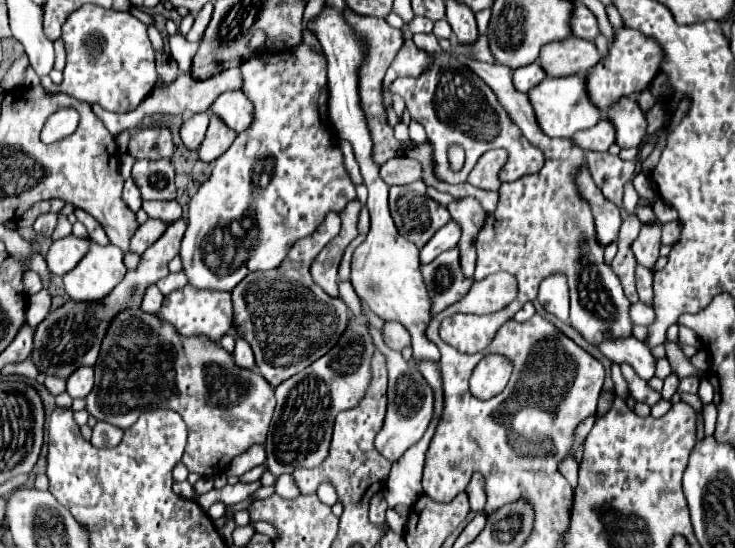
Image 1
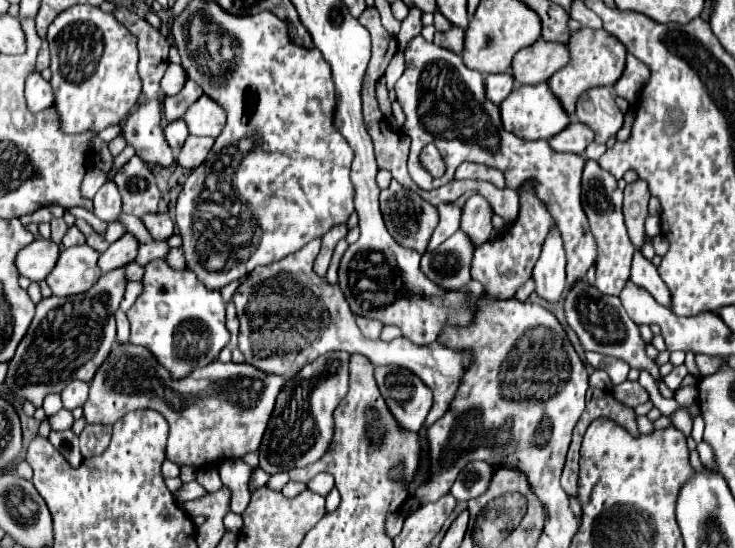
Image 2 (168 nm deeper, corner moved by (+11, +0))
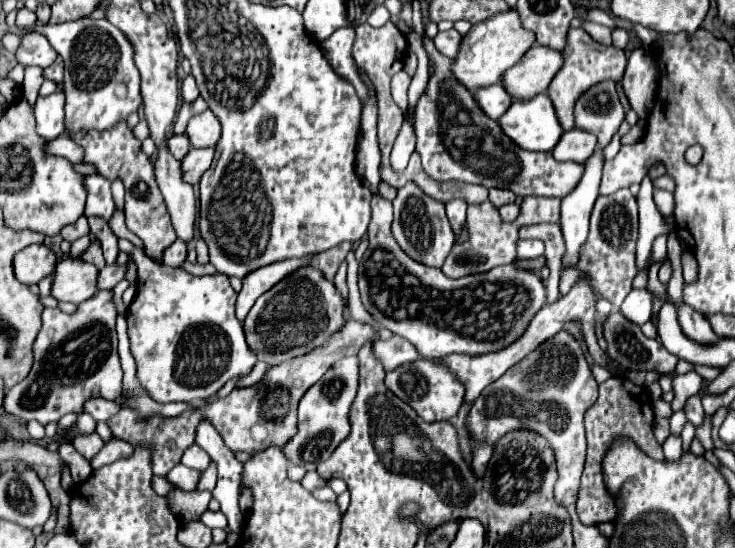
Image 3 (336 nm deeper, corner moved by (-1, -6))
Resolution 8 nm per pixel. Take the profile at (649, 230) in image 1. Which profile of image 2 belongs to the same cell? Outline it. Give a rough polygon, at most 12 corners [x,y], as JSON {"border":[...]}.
{"border":[[634,252],[630,280],[658,304],[672,308],[668,286],[656,266]]}

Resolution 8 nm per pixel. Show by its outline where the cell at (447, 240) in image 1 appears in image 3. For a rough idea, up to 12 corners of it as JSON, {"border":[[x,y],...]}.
{"border":[[448,202],[446,214],[454,234],[466,224],[466,202]]}

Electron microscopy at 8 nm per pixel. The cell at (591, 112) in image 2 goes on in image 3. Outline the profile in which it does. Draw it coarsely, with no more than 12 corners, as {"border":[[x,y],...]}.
{"border":[[612,80],[586,90],[576,128],[608,146],[624,122]]}

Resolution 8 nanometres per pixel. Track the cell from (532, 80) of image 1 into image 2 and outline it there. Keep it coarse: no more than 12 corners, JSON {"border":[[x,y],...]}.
{"border":[[488,74],[486,98],[500,104],[514,88],[512,74]]}

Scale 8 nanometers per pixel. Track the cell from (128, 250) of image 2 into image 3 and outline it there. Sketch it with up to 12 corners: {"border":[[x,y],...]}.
{"border":[[130,262],[106,264],[98,288],[112,290],[124,280]]}

